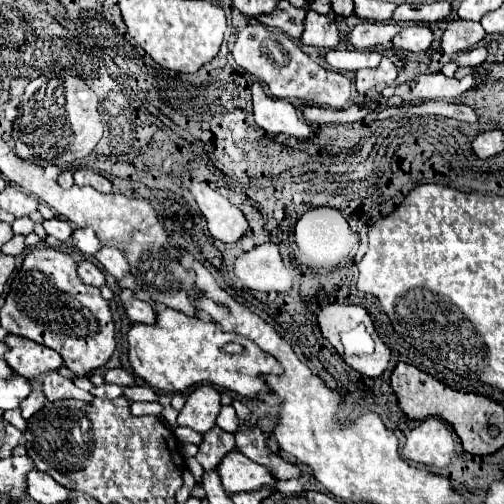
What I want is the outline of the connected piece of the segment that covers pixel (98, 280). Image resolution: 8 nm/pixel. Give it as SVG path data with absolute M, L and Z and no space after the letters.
M82 260L78 262L78 276L92 286L102 286L104 284L104 274L94 266L94 262L90 260Z

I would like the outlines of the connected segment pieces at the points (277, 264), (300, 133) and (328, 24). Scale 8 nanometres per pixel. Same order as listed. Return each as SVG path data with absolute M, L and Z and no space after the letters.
M260 244L234 260L234 274L250 290L286 292L292 286L292 276L282 262L276 244Z
M256 82L252 84L252 112L260 128L270 134L288 134L294 138L308 138L310 126L298 118L296 108L288 100L270 98L264 94L264 88Z
M308 10L304 26L306 28L304 28L304 34L300 38L302 44L318 46L318 48L334 48L340 40L336 24L328 16L322 16L314 10Z

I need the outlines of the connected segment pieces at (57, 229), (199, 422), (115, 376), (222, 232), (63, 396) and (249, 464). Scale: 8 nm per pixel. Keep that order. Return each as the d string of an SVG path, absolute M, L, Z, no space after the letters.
M60 218L44 220L44 230L46 230L46 234L54 236L54 238L60 240L60 242L70 240L70 236L72 236L72 228L70 228L70 224L68 224L66 220L60 220Z
M198 386L194 392L190 392L184 408L178 412L178 426L188 426L204 434L216 424L220 406L220 394L212 386Z
M108 368L104 372L104 382L118 384L118 386L132 386L134 378L124 368Z
M194 182L190 192L208 222L210 234L220 242L238 242L248 228L244 214L208 184Z
M50 372L44 376L44 394L50 402L56 400L84 400L84 402L92 402L94 396L90 392L84 392L80 388L74 386L74 382L58 372Z
M232 450L230 454L226 454L216 466L216 472L228 494L252 492L262 486L270 486L270 488L276 486L274 476L264 466L248 460L238 450Z

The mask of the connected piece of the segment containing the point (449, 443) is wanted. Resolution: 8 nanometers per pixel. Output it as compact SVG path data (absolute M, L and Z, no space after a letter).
M426 418L406 434L402 454L418 464L444 468L450 464L454 452L452 430L440 418Z

